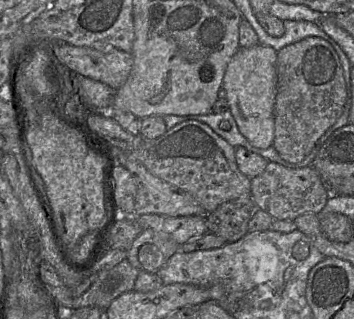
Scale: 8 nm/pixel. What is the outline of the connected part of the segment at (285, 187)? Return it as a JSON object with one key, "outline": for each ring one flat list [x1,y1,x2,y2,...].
{"outline":[[269,162,262,174,251,178,251,197,256,208,265,211,274,220,293,221,306,213,318,214,327,204,330,192,312,166,290,169]]}

